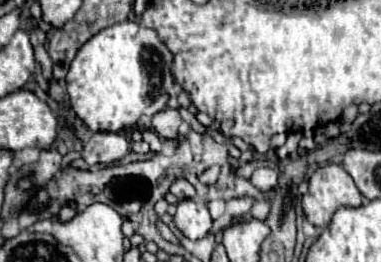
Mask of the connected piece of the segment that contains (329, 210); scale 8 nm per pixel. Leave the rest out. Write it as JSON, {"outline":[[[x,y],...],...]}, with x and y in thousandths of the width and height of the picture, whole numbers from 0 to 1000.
{"outline":[[[850,630],[819,676],[808,737],[793,752],[793,798],[803,836],[829,866],[856,866],[892,790],[945,790],[950,737],[929,683],[898,630]]]}

